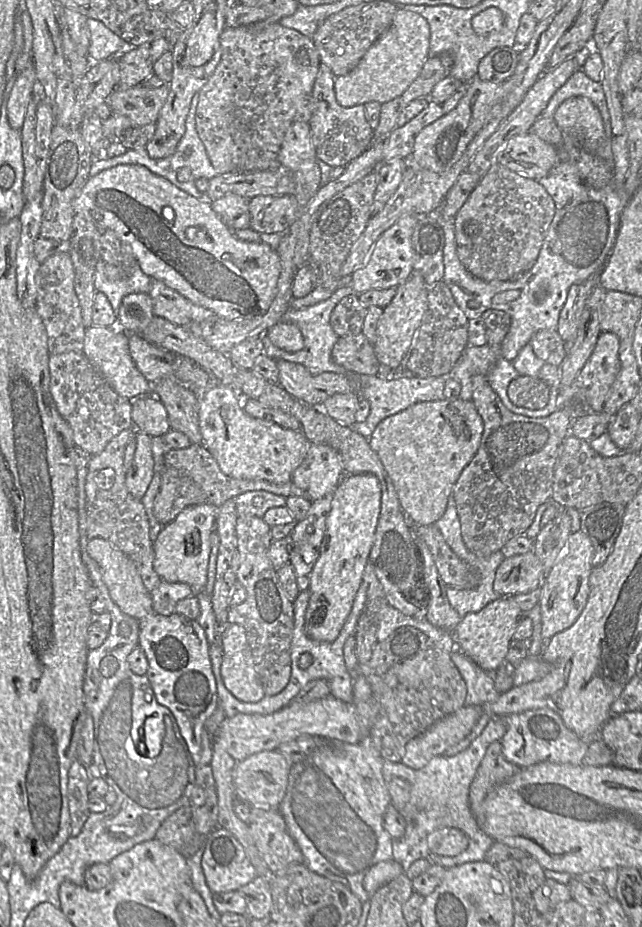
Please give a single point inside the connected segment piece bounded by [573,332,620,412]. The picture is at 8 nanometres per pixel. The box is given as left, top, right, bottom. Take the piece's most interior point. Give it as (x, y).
(595, 379)

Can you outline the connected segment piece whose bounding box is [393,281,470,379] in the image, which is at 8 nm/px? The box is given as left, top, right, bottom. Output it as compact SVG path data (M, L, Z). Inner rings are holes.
M439 281L428 287L427 310L413 337L410 349L398 367L393 369L394 379L429 378L447 375L457 364L468 345L470 319L457 305L447 284Z

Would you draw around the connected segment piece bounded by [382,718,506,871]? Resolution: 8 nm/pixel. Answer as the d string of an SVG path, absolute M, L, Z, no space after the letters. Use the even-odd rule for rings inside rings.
M501 718L490 719L481 734L463 751L453 755L440 755L419 770L414 770L401 762L384 761L382 775L389 791L390 805L406 821L403 837L393 839L392 859L402 865L405 871L416 860L427 858L432 865L445 869L464 863L484 860L486 852L494 840L483 833L470 811L468 793L471 782L477 770L475 769L483 752L495 741L500 741L506 732L506 724ZM457 828L463 831L469 839L467 848L456 856L434 856L430 853L427 837L438 829Z

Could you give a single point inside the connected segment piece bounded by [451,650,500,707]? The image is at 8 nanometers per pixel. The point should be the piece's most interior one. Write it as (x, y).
(481, 691)

